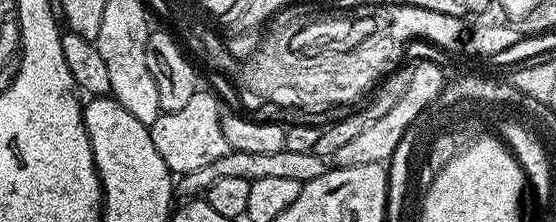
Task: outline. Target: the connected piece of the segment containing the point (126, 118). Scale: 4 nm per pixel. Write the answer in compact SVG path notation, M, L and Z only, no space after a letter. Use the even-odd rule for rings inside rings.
M112 95L95 96L88 103L83 108L85 129L101 184L175 184L174 173L165 176L169 169L167 162L159 158L159 150L155 150L155 142L151 142L148 127L139 122L139 118L127 114ZM109 160L113 160L113 168L109 168Z

